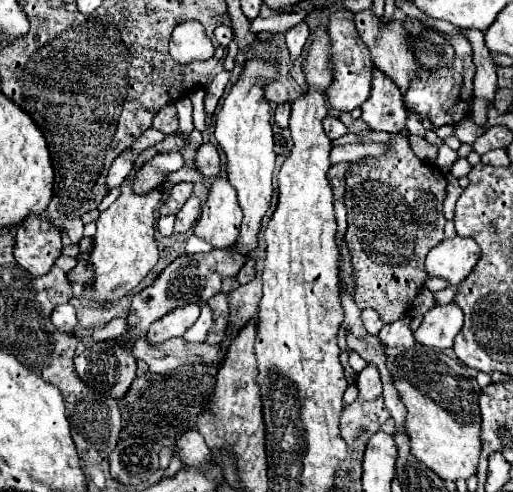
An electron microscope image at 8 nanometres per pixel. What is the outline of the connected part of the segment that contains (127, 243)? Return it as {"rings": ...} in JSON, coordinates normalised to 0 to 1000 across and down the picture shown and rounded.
{"rings":[[[378,333],[361,335],[343,350],[322,358],[322,366],[283,394],[267,394],[259,386],[259,362],[248,362],[236,378],[232,402],[197,431],[189,447],[189,476],[185,476],[185,504],[173,524],[173,545],[185,549],[181,585],[189,589],[193,610],[232,610],[251,598],[306,537],[306,492],[302,492],[302,427],[318,411],[326,382],[349,370],[388,370],[398,358],[380,341]]]}

